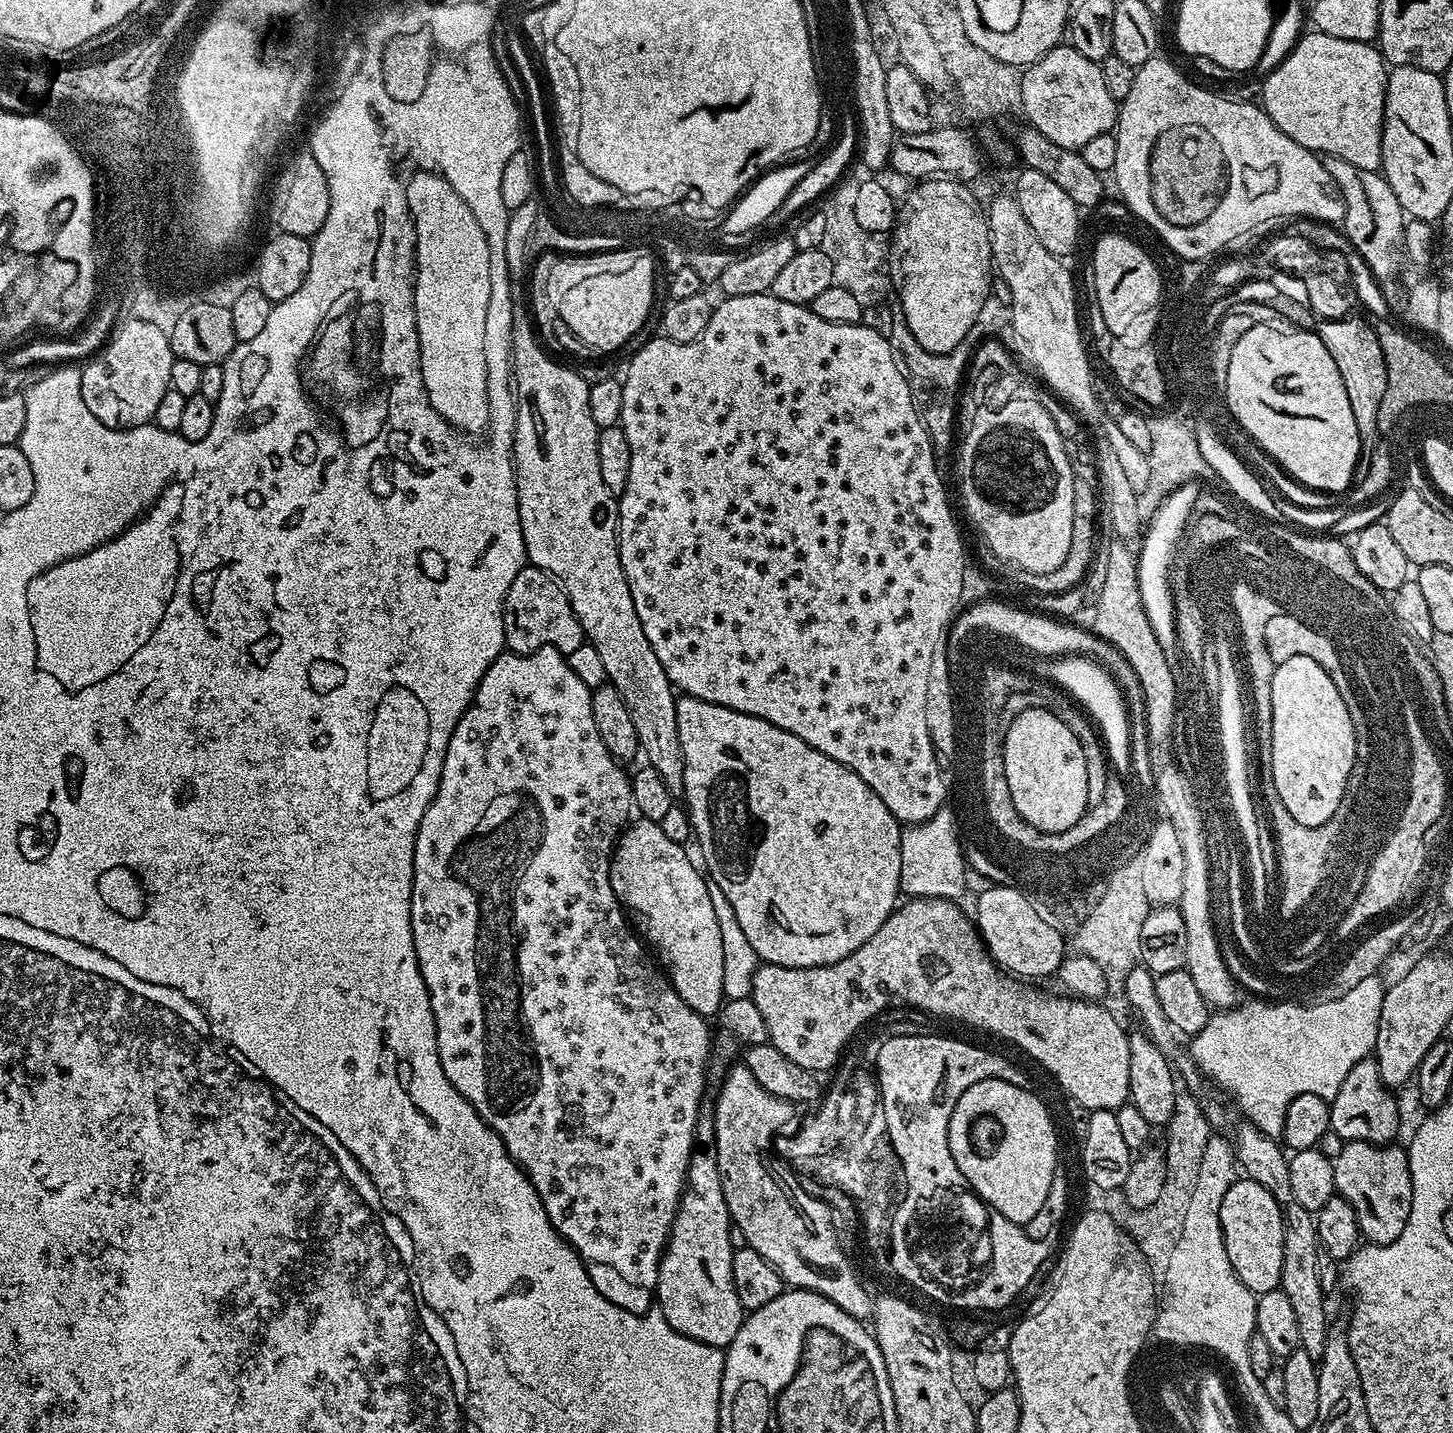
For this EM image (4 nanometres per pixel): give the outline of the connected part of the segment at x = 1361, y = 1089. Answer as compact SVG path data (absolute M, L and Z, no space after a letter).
M1365 1058L1356 1064L1342 1078L1338 1094L1330 1102L1330 1128L1341 1136L1341 1141L1361 1140L1371 1144L1386 1144L1395 1141L1396 1131L1400 1128L1400 1108L1396 1105L1393 1089L1382 1082L1375 1059Z

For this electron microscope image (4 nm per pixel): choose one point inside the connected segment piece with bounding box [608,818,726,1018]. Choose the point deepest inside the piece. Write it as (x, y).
(651, 876)

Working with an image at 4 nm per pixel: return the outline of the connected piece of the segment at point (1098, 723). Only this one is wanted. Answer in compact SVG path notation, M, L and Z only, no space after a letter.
M1063 656L1037 659L1033 670L1041 673L1049 683L1056 685L1068 696L1071 695L1072 700L1083 708L1098 729L1107 759L1113 765L1119 763L1124 768L1131 765L1132 735L1127 704L1117 682L1104 667L1088 657Z

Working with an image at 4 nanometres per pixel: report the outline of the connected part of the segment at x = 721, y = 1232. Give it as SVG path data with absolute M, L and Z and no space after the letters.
M693 1151L692 1163L688 1166L686 1191L680 1197L680 1209L676 1211L676 1220L672 1232L668 1235L668 1246L660 1259L660 1269L654 1295L658 1311L678 1330L678 1334L694 1338L703 1344L709 1344L721 1350L738 1334L746 1315L744 1307L738 1302L738 1290L734 1290L733 1249L730 1244L732 1221L728 1218L728 1207L724 1197L724 1180L716 1165L716 1157L711 1151Z

